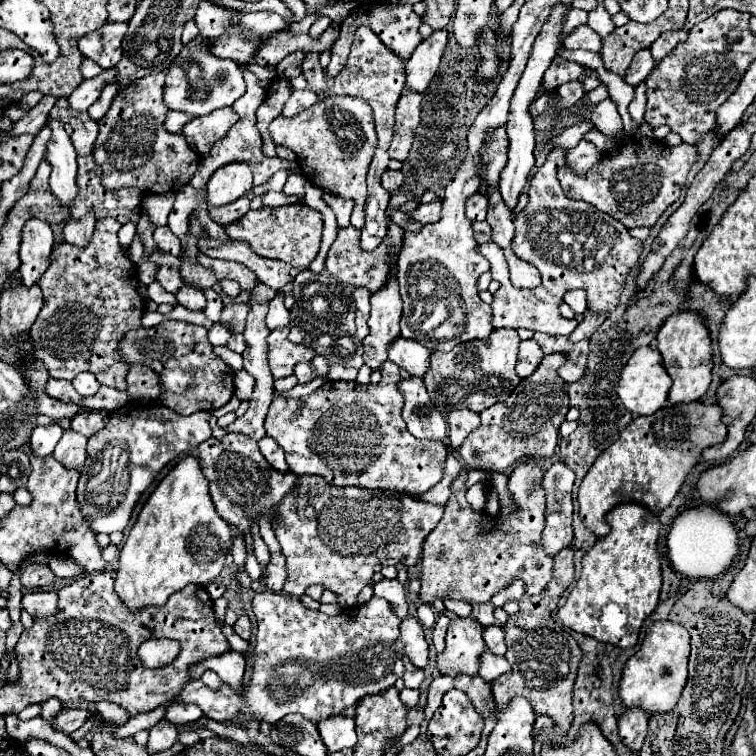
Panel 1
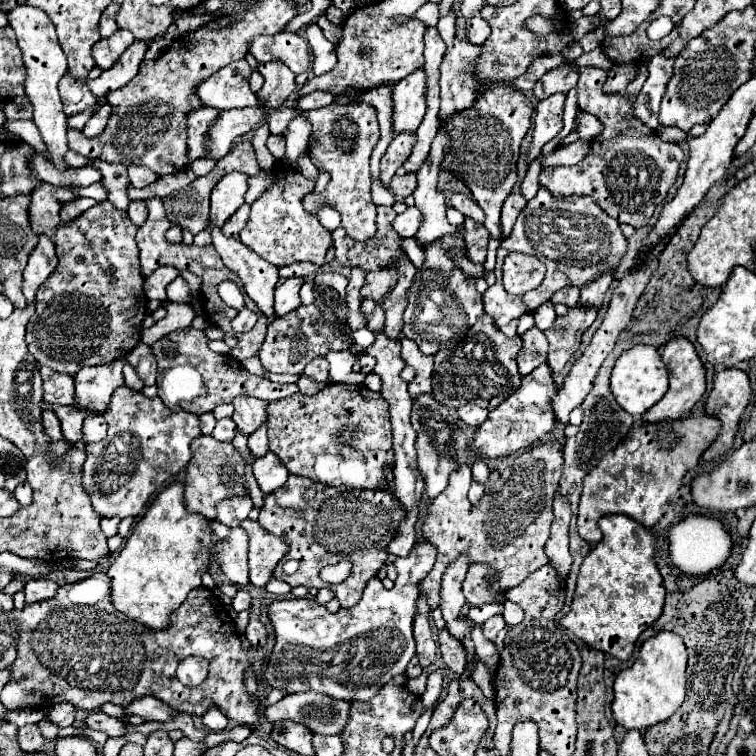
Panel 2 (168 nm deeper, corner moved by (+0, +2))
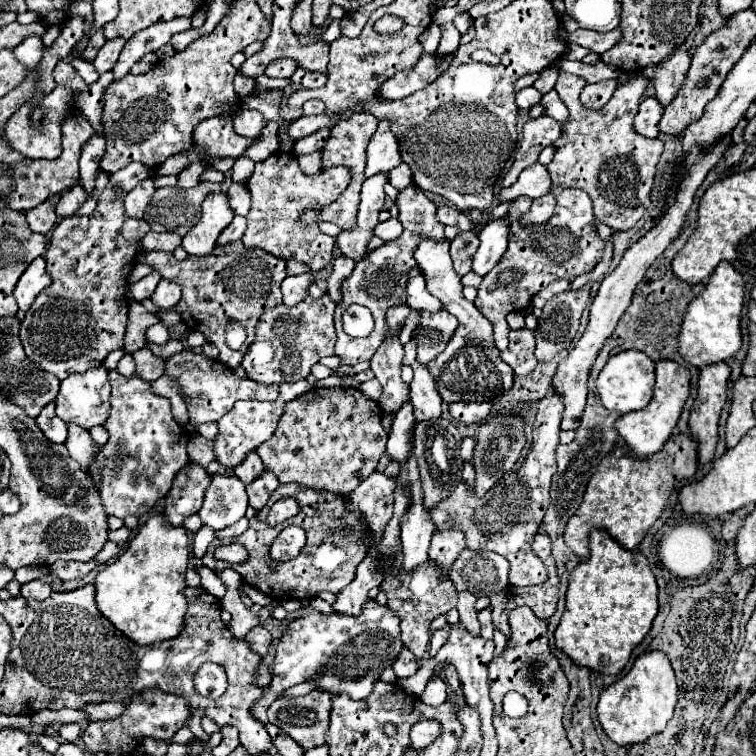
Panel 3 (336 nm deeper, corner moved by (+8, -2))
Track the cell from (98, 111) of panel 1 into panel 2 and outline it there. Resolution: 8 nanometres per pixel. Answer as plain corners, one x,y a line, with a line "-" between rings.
109,103
101,105
101,107
91,115
91,119
87,121
83,133
85,133
87,137
95,137
95,135
99,135
99,133
103,131
103,127
107,125
107,119
109,119
111,113
113,113
113,107
111,107

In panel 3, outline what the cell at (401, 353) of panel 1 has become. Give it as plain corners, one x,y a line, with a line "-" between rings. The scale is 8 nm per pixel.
411,339
405,349
405,357
403,357
403,365
409,365
413,371
415,371
415,377
413,377
409,387
409,397
411,403
413,403
413,409
415,409
415,417
417,421
429,421
429,419
437,419
441,417
441,405
443,405
443,399
441,395
437,393
437,385
431,377
431,373
427,371
425,365
417,363
415,361
415,341

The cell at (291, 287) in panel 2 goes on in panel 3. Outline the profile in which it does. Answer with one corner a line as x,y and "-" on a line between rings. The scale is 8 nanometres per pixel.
303,273
303,275
289,275
283,279
281,283
281,291
283,291
283,303
287,307
297,305
299,301
303,301
307,297
309,285
315,281
313,273

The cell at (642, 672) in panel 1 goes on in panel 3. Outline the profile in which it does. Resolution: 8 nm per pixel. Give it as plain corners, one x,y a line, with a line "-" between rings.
647,651
639,655
631,667
631,671
617,681
615,685
607,687
597,705
599,723
605,735
617,745
633,745
645,743
651,735
657,735
665,729
667,721
673,717
673,709
677,703
677,681
667,661
665,653

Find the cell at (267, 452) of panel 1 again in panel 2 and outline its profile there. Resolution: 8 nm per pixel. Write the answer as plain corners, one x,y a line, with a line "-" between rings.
271,451
265,453
263,457
255,459
253,473
255,473
255,479
257,479
263,493
271,493
271,491
279,489
281,485
285,485
287,477
289,477
287,467

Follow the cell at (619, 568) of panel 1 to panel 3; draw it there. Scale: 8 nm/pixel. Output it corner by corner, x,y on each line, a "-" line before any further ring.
593,529
589,537
591,557
581,561
571,577
565,593
565,611
555,631
555,645
561,649
577,667
587,667
597,673
617,675
629,661
631,651
645,639
651,623
657,615
657,583
649,569
649,563
639,551
623,549
607,531

